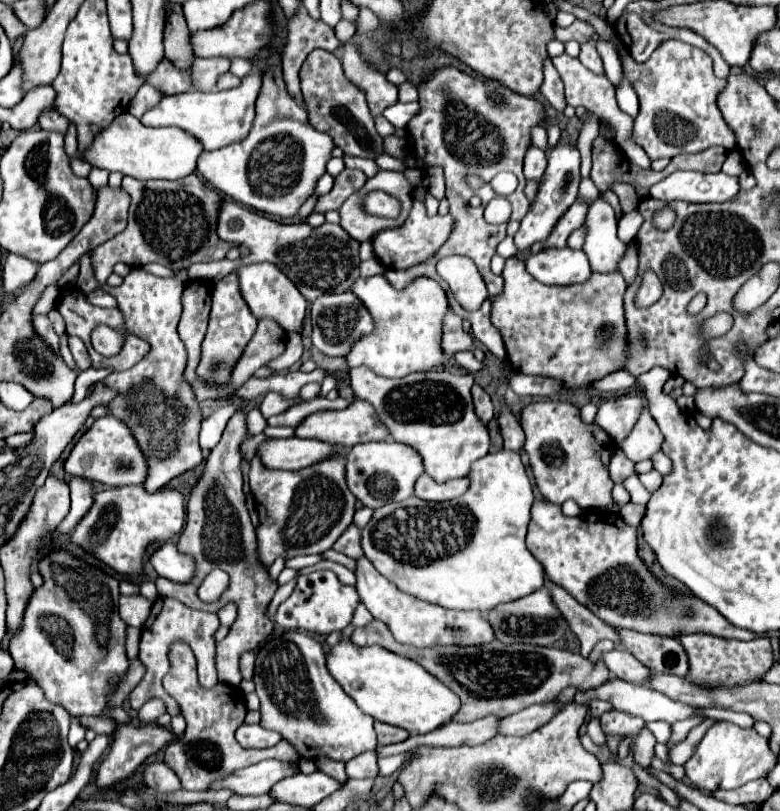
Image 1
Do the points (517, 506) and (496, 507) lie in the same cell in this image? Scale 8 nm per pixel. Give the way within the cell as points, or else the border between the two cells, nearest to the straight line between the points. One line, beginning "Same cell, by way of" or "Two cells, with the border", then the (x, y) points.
Same cell, by way of (507, 503)

